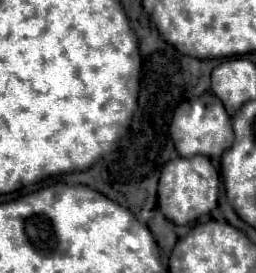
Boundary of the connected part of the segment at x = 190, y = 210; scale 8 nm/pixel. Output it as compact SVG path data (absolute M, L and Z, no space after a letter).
M176 157L162 169L162 177L158 181L158 207L174 225L194 223L198 217L210 213L218 205L220 183L220 174L212 167L208 157Z

